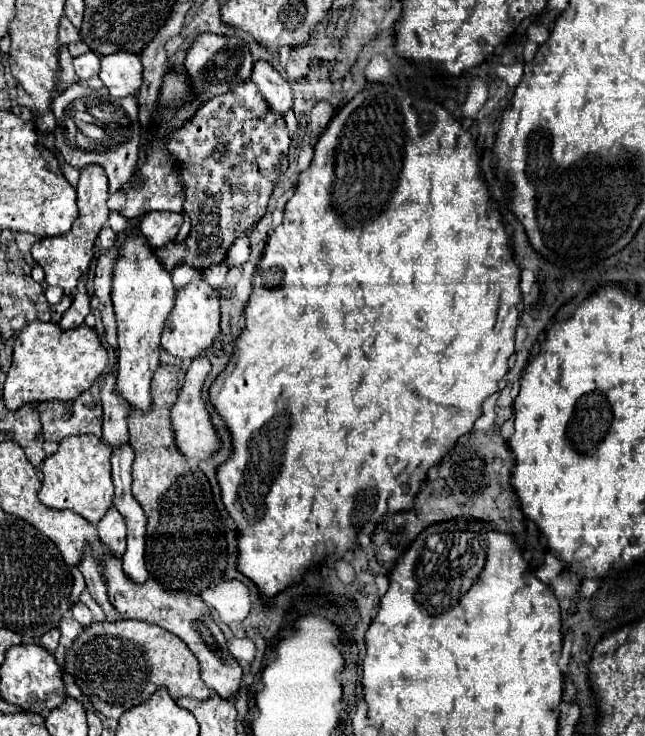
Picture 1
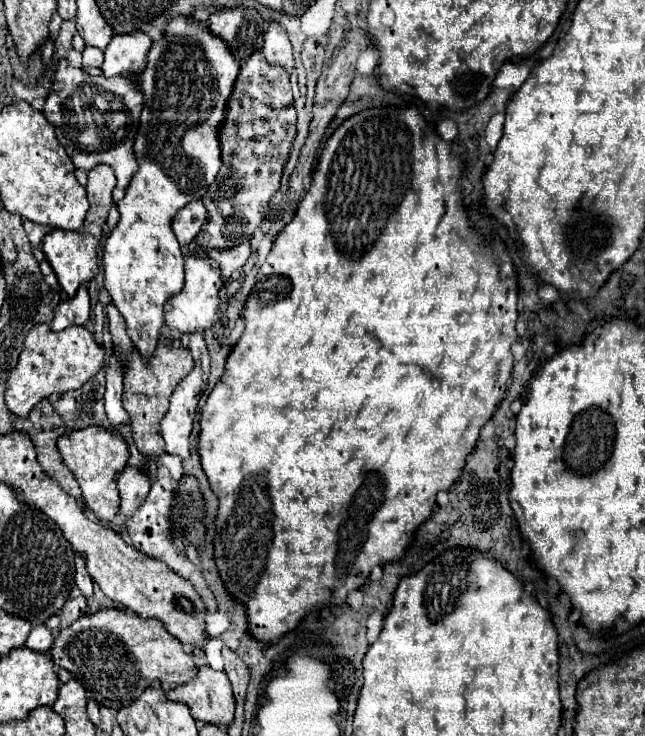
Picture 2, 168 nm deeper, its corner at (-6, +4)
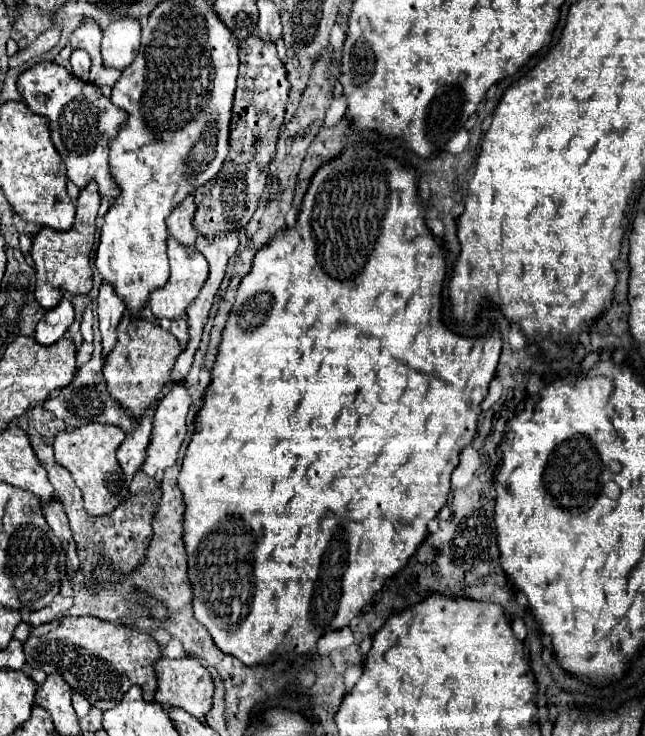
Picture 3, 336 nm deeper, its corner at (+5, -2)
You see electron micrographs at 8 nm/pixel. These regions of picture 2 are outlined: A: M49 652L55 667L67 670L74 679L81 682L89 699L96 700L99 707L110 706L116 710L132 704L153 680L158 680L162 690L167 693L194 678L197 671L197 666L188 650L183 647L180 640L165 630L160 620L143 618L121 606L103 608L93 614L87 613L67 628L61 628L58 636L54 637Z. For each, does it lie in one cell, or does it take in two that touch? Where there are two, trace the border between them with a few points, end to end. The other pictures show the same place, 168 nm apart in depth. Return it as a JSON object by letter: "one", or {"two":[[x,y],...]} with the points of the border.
{"A":"one"}

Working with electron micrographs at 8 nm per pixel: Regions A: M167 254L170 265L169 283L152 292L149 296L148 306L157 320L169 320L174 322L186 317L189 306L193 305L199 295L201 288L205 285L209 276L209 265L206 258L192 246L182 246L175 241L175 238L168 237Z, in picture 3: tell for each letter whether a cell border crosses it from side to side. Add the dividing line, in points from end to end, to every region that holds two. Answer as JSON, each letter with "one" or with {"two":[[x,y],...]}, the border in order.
{"A":"one"}

